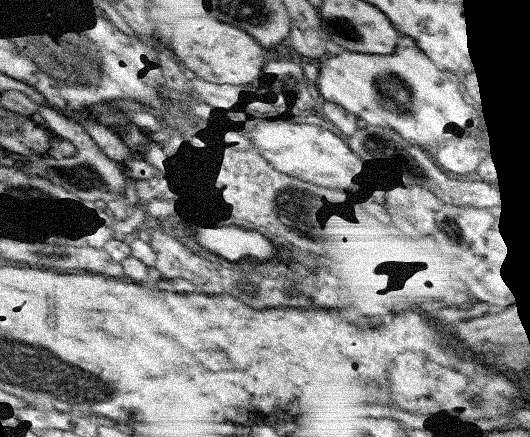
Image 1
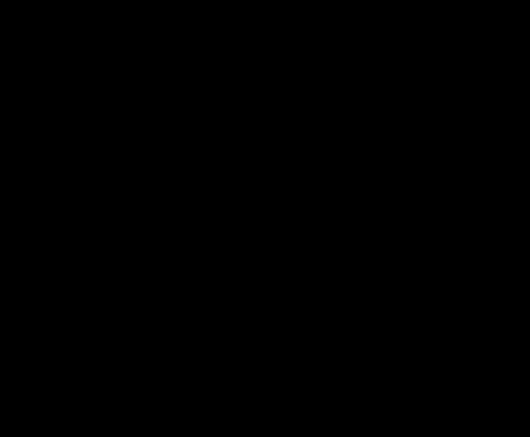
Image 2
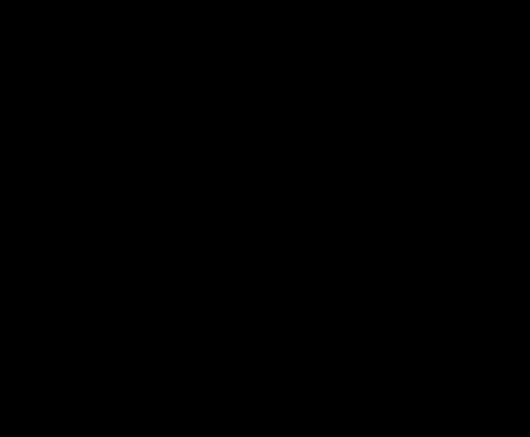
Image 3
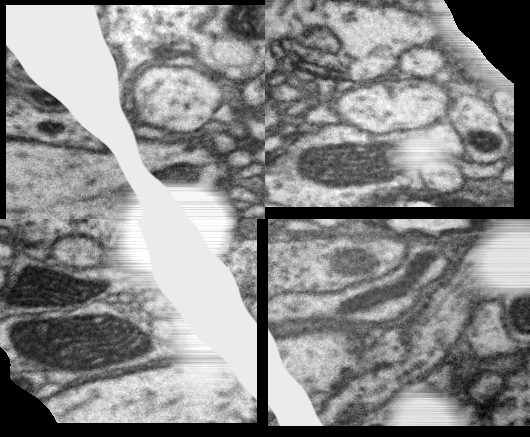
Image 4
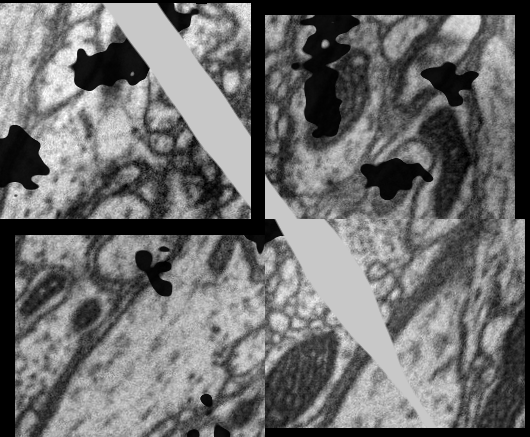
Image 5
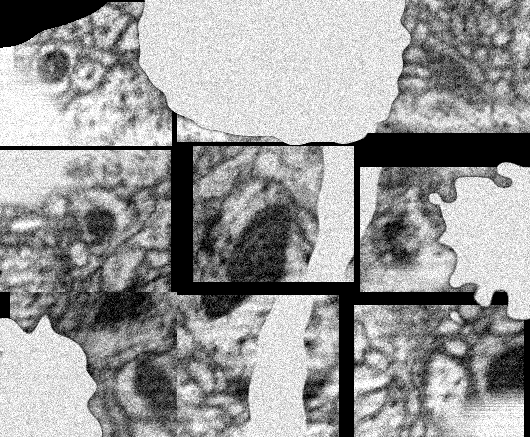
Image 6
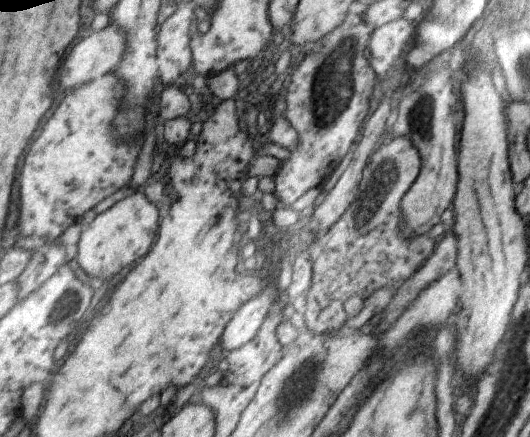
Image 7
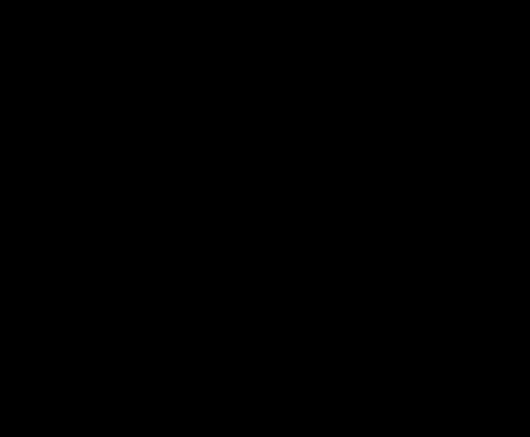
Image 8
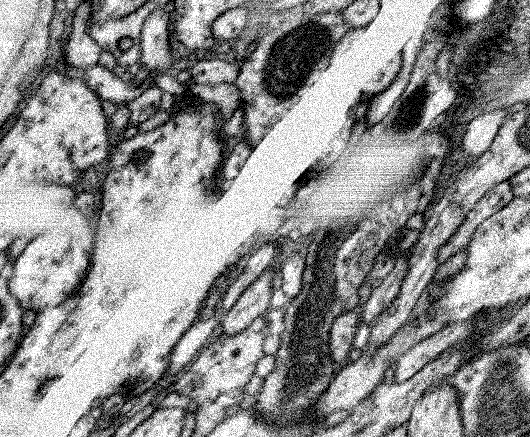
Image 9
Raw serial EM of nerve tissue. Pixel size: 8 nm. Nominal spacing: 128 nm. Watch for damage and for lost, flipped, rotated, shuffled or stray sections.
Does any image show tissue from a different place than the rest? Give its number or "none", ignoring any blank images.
6

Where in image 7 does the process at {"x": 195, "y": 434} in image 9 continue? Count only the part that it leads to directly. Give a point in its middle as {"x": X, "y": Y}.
{"x": 246, "y": 366}

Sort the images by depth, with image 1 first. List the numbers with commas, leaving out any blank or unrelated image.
1, 4, 5, 7, 9

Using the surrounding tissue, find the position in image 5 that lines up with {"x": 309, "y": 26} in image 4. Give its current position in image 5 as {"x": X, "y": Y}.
{"x": 205, "y": 34}

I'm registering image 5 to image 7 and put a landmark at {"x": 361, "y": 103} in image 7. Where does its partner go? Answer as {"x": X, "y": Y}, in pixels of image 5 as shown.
{"x": 376, "y": 100}

